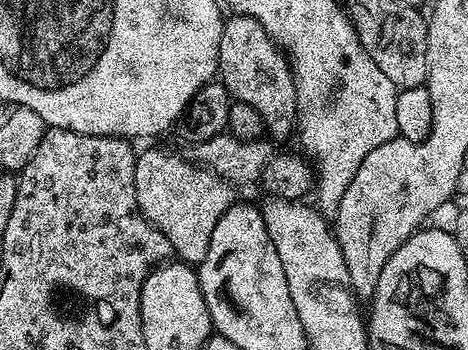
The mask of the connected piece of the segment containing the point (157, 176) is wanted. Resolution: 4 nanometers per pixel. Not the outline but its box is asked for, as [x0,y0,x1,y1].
[133,147,233,265]

